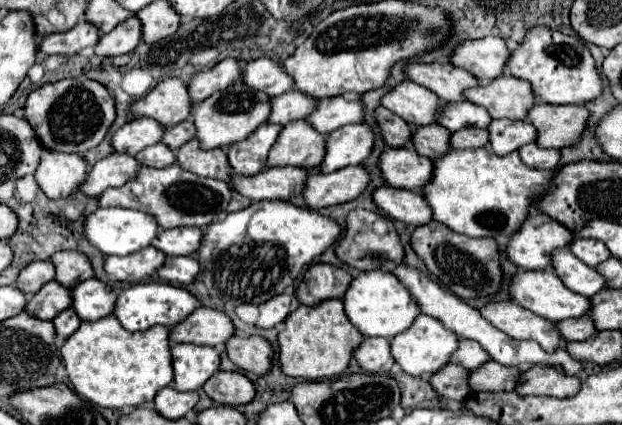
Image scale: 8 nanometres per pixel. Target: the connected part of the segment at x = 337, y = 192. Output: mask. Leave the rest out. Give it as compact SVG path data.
M362 166L336 170L334 174L314 174L306 178L302 198L310 210L320 210L358 198L368 186L368 180L368 172Z

